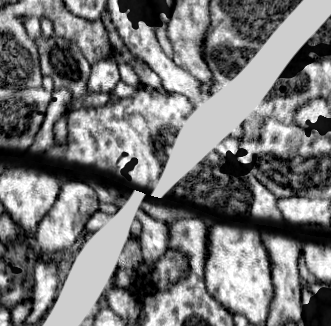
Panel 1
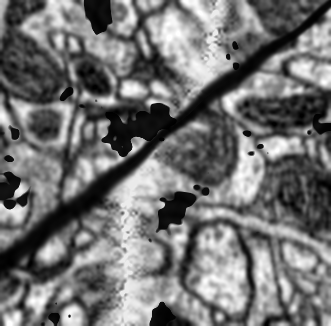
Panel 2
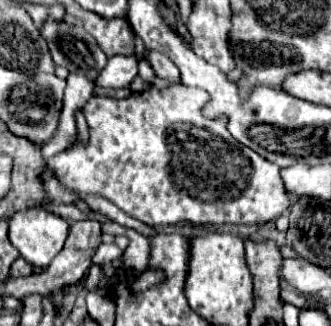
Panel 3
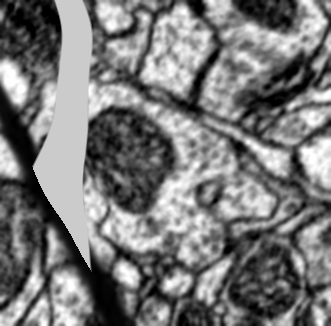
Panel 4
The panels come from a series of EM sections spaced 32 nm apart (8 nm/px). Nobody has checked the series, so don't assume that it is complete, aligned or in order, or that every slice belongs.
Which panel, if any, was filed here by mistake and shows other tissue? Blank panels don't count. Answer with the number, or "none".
none

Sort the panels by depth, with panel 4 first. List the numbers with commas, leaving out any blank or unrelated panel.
4, 3, 1, 2

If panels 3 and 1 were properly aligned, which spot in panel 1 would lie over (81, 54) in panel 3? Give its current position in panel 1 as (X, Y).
(67, 64)

